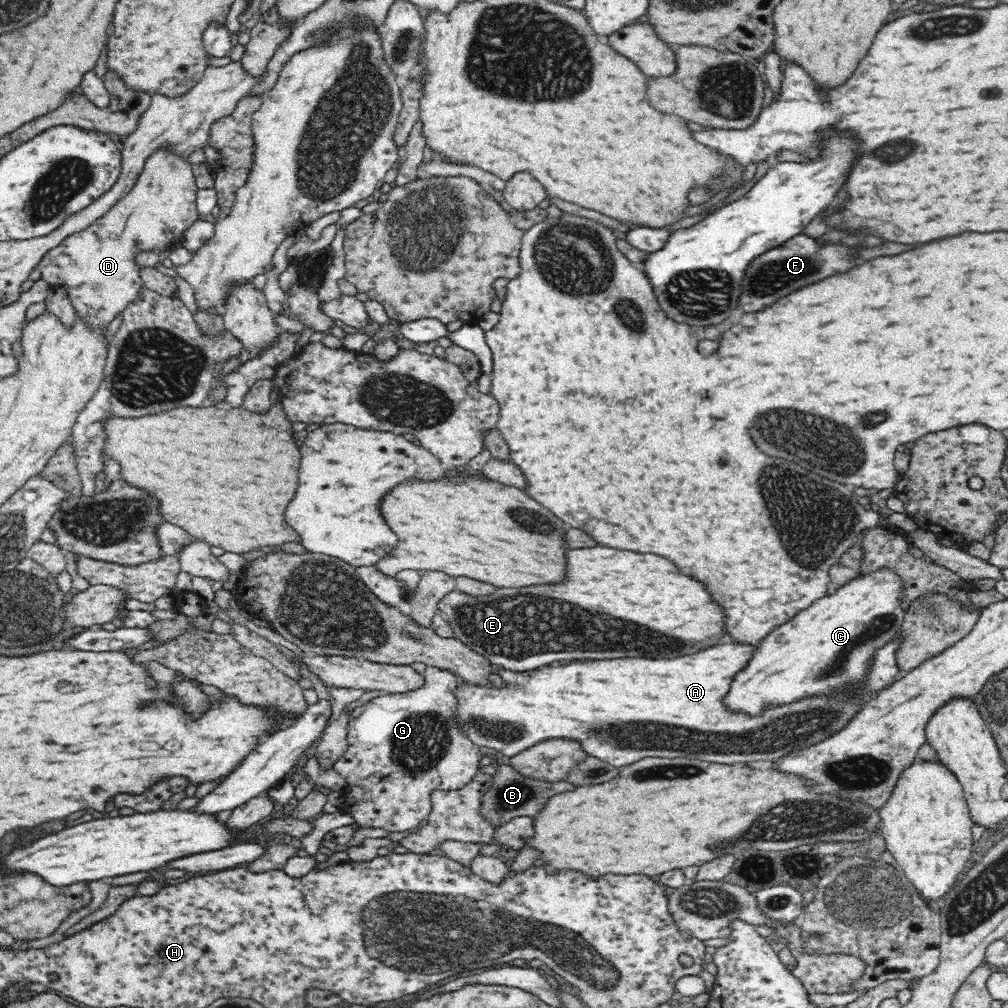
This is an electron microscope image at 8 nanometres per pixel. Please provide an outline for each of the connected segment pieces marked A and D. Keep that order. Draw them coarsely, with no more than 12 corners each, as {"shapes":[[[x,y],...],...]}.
{"shapes":[[[755,646],[570,660],[460,682],[458,729],[513,757],[550,739],[615,767],[778,760],[859,699],[722,705]],[[162,144],[132,190],[37,264],[104,328],[138,299],[134,256],[200,219],[193,164]]]}

